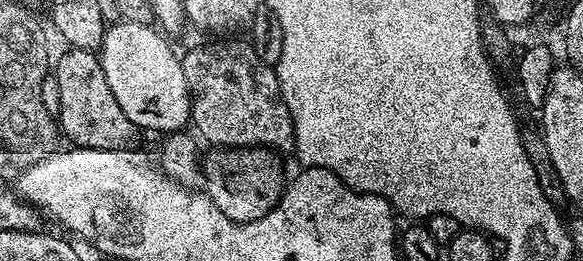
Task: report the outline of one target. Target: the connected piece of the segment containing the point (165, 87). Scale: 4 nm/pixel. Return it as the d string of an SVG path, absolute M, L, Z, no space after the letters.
M118 21L106 26L99 58L103 77L107 77L107 85L111 85L115 101L119 101L119 109L127 113L134 128L177 133L191 123L189 90L178 52L173 52L172 45L164 38L168 39L148 23Z

